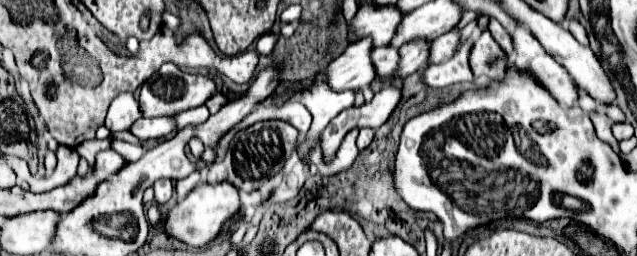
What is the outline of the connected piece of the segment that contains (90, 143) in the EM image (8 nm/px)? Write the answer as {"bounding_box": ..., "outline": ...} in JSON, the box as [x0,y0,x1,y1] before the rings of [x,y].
{"bounding_box":[80,138,110,166],"outline":[[[94,138],[94,140],[86,140],[80,146],[80,154],[86,158],[90,166],[93,166],[96,160],[96,154],[110,148],[110,144],[110,139],[98,140],[98,138]]]}

